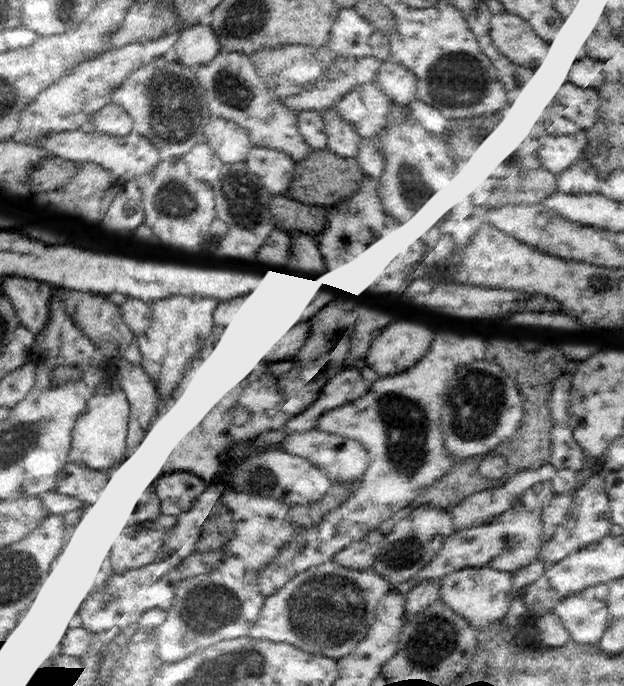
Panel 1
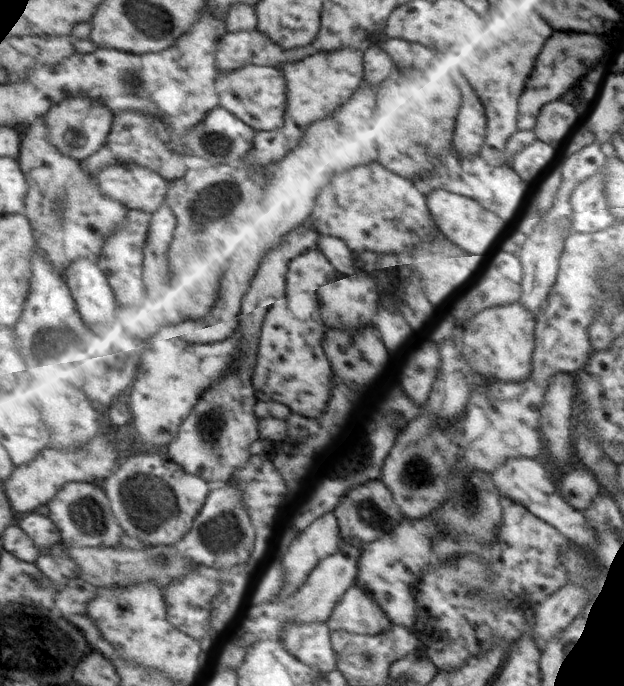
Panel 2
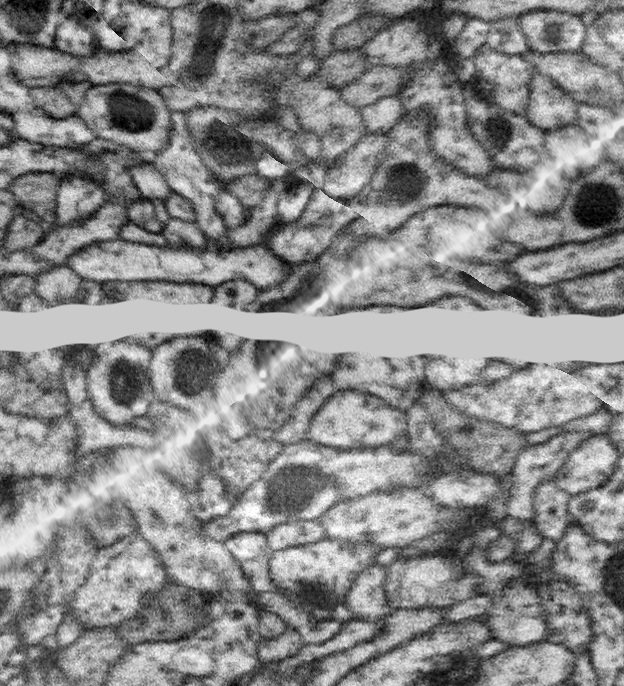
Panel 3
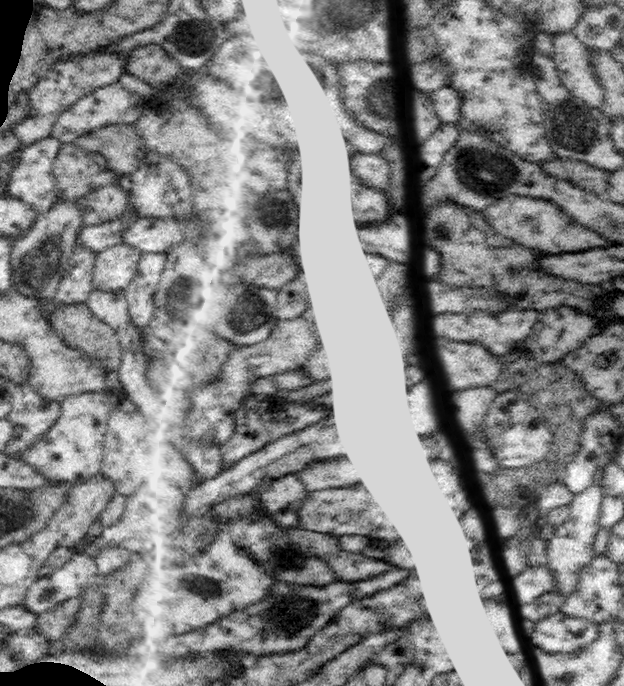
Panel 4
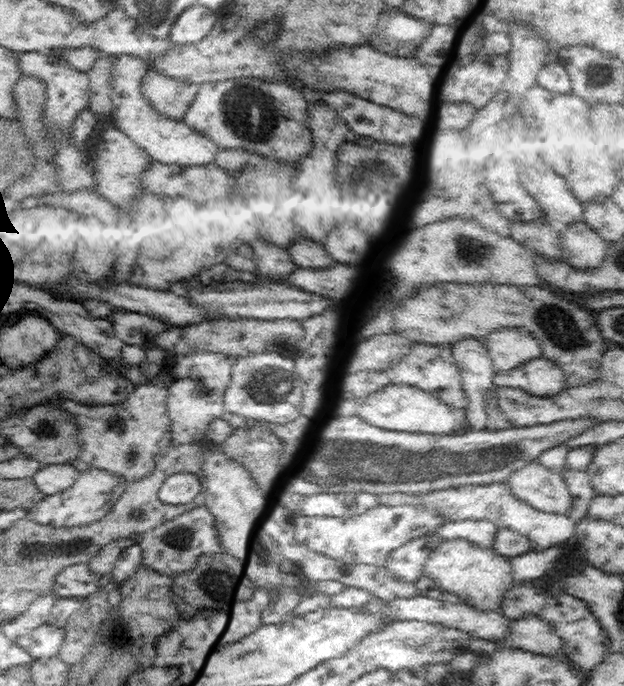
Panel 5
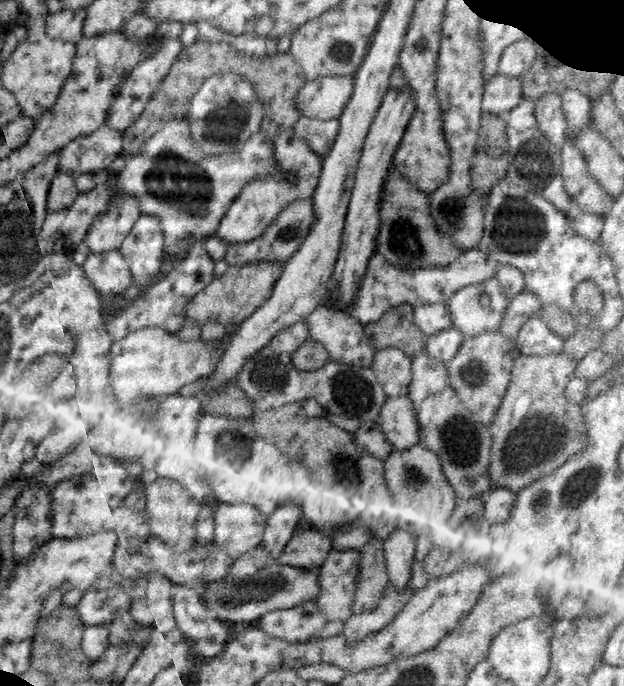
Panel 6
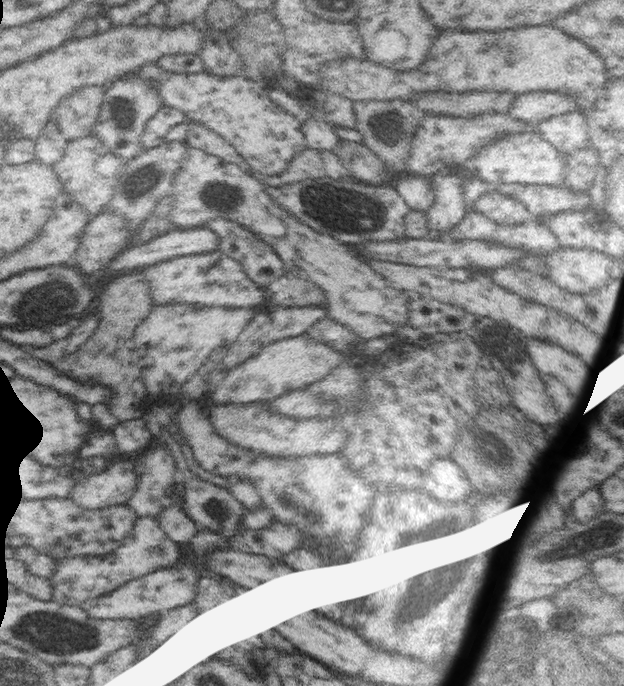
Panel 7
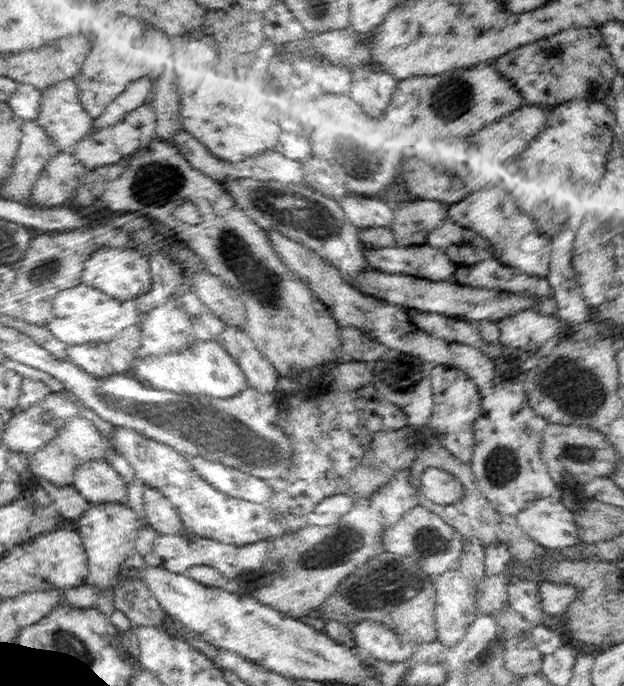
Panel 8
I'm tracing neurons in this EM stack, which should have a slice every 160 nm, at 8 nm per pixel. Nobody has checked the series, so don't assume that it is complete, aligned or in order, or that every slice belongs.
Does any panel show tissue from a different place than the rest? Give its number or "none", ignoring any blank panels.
2

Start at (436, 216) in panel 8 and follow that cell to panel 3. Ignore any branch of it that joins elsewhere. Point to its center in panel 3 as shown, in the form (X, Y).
(151, 185)

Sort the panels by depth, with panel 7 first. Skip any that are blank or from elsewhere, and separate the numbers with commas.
7, 8, 5, 3, 4, 6, 1

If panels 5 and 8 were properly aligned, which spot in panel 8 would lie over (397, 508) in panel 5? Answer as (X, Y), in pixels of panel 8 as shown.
(190, 475)

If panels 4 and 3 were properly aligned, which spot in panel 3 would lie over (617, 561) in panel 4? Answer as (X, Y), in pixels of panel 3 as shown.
(579, 585)

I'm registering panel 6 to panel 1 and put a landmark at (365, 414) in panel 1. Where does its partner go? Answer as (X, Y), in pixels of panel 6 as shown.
(188, 233)

